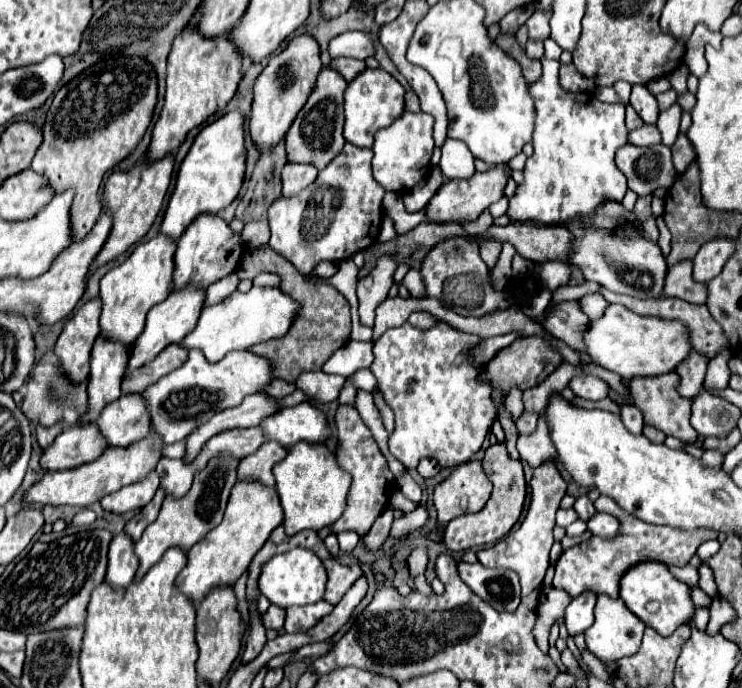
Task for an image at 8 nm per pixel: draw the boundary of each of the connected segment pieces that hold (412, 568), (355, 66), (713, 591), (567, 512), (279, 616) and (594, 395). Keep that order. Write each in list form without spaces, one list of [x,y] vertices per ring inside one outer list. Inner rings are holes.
[[[417,546],[411,550],[407,564],[409,564],[409,574],[411,578],[415,578],[417,574],[423,574],[429,562],[429,554],[427,554],[427,546]]]
[[[335,58],[335,60],[331,62],[331,66],[333,66],[339,74],[343,74],[343,78],[345,78],[347,82],[351,82],[357,74],[361,74],[361,72],[367,68],[365,62],[355,60],[355,58]]]
[[[701,564],[701,566],[699,566],[699,574],[701,574],[699,588],[701,588],[709,598],[715,598],[719,592],[717,592],[717,584],[715,584],[712,570],[707,564]]]
[[[573,508],[561,509],[556,513],[556,525],[566,528],[569,524],[572,524],[578,519],[578,514]]]
[[[269,606],[269,610],[263,616],[263,626],[273,628],[273,630],[281,630],[283,620],[285,620],[285,610],[277,608],[277,606]]]
[[[591,374],[575,376],[569,382],[569,388],[573,390],[575,396],[585,398],[585,400],[601,400],[601,398],[607,398],[607,390],[609,390],[609,386],[601,378],[591,376]]]

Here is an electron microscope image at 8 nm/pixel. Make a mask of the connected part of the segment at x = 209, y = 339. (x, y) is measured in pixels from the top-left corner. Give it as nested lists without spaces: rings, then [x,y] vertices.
[[[253,286],[249,292],[233,292],[225,300],[205,306],[201,318],[191,334],[187,334],[179,346],[181,348],[197,348],[203,352],[207,362],[219,362],[227,352],[233,350],[249,350],[259,342],[267,342],[271,338],[281,338],[287,334],[297,312],[297,302],[283,296],[279,288],[257,288]]]

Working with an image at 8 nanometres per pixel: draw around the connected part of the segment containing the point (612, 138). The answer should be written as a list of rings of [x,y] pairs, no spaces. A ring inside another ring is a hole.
[[[541,58],[543,74],[531,84],[535,100],[537,124],[533,132],[535,152],[527,158],[525,180],[509,198],[507,216],[511,222],[535,220],[545,226],[563,226],[571,232],[571,252],[567,262],[577,266],[585,280],[597,282],[603,288],[629,294],[635,298],[657,298],[665,282],[665,258],[655,242],[633,234],[615,234],[591,224],[591,216],[599,204],[607,200],[621,202],[627,186],[625,176],[613,164],[617,148],[627,144],[625,106],[597,102],[591,92],[565,92],[559,84],[559,62]],[[623,268],[633,274],[633,280],[623,280]]]

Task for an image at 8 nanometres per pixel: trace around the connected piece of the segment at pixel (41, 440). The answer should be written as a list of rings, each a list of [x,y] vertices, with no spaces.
[[[57,424],[57,426],[53,426],[53,428],[45,428],[45,426],[37,426],[37,430],[35,430],[35,436],[37,436],[37,444],[41,446],[41,448],[47,448],[51,442],[53,442],[53,438],[59,434],[63,430],[63,426],[61,424]]]

